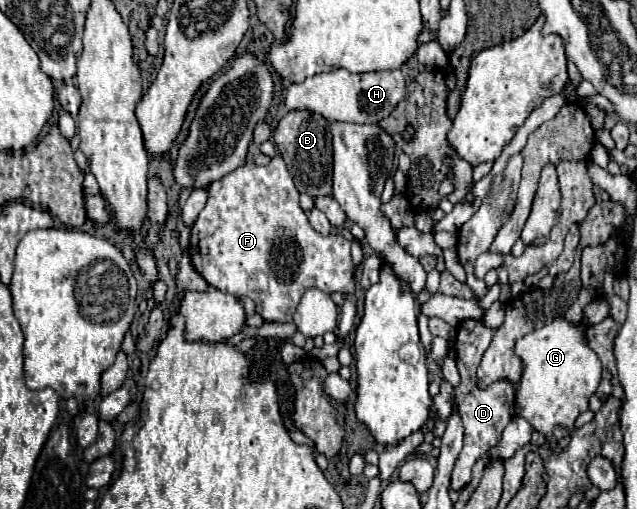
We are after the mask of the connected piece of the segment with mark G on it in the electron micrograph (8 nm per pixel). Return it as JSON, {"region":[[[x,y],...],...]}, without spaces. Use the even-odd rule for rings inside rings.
{"region":[[[569,322],[545,324],[515,344],[515,354],[523,362],[523,374],[515,396],[515,412],[523,416],[549,442],[557,442],[573,432],[573,424],[587,410],[589,398],[601,382],[597,354],[587,346],[585,326]]]}

